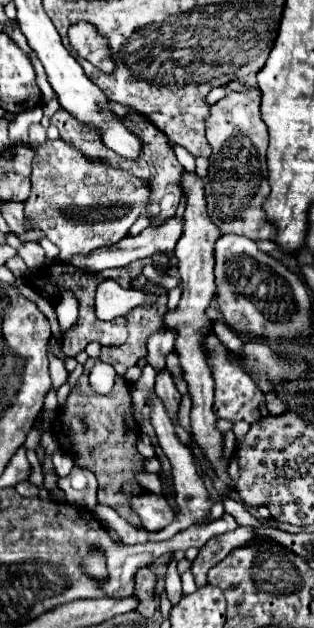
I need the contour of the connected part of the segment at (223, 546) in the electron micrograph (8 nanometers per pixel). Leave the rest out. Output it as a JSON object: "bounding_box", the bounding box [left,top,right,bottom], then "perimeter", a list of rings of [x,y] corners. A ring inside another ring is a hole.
{"bounding_box":[192,527,252,587],"perimeter":[[[238,527],[230,533],[224,533],[224,535],[218,535],[218,537],[212,537],[198,553],[198,557],[194,559],[192,563],[192,573],[194,573],[194,579],[196,579],[196,585],[202,587],[206,581],[206,575],[210,571],[212,565],[220,563],[232,549],[244,545],[248,539],[252,539],[252,527]]]}

